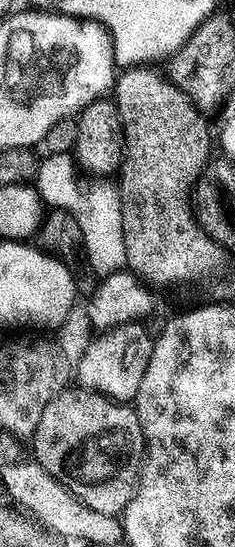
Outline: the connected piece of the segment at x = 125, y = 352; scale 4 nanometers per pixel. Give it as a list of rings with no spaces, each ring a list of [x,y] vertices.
[[[140,321],[124,323],[120,327],[111,327],[109,331],[97,334],[75,364],[74,375],[77,380],[80,378],[79,386],[85,391],[97,391],[107,399],[135,400],[154,342],[153,332],[148,332],[144,325]]]

